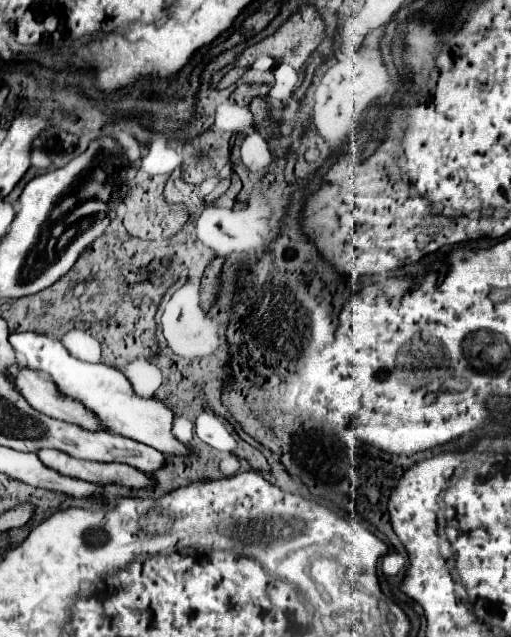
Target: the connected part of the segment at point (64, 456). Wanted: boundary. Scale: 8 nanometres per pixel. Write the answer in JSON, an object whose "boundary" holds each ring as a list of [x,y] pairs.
{"boundary":[[[41,448],[37,452],[37,456],[45,466],[49,466],[49,468],[53,468],[53,470],[65,474],[65,476],[87,480],[87,482],[107,480],[107,484],[119,482],[127,488],[145,488],[145,486],[153,484],[147,474],[143,474],[137,468],[131,468],[127,464],[79,460],[79,458],[69,456],[67,452],[53,450],[53,448]]]}

